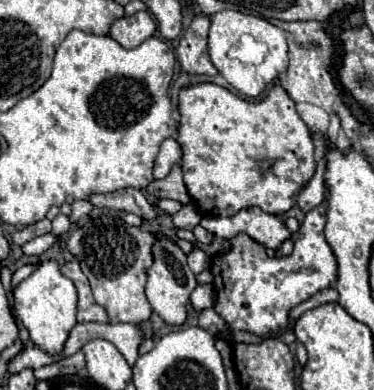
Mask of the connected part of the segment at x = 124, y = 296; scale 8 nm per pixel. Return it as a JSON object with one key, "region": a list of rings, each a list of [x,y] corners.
{"region":[[[94,216],[92,222],[80,224],[68,234],[66,246],[80,260],[82,272],[90,280],[94,300],[106,312],[112,324],[130,322],[142,324],[150,318],[152,306],[146,300],[146,270],[152,266],[152,244],[156,236],[142,232],[136,226],[128,226],[116,216]]]}

